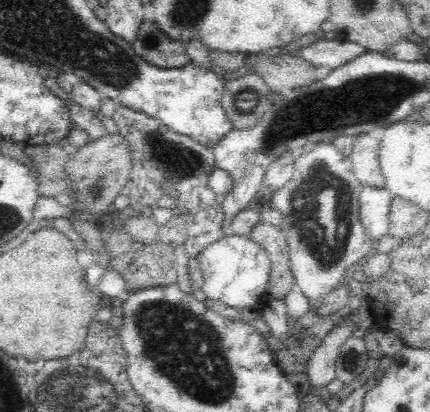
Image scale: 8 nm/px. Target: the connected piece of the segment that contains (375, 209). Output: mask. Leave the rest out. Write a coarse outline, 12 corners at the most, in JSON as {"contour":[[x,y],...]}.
{"contour":[[365,185],[359,218],[374,241],[388,234],[393,196]]}

